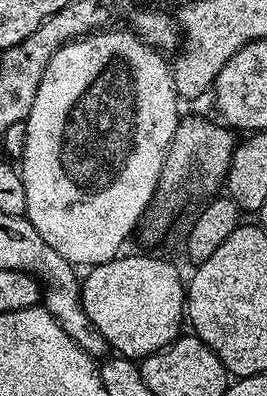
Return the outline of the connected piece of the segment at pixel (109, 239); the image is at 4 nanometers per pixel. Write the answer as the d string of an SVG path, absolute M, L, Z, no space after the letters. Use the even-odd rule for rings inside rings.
M109 28L94 34L88 34L84 38L78 38L75 42L68 42L58 48L54 56L50 56L50 64L46 64L46 72L42 72L42 80L38 84L38 92L34 96L34 104L30 108L26 119L26 142L24 154L19 159L18 169L24 187L26 188L26 208L24 214L30 224L62 256L62 260L71 262L77 268L91 268L108 262L117 257L125 249L124 241L132 234L132 229L140 222L140 217L149 213L153 198L160 188L162 176L162 164L168 155L168 149L172 143L172 137L180 124L182 111L176 107L178 95L176 93L176 81L172 79L173 67L170 65L161 51L146 45L146 43L127 28Z

